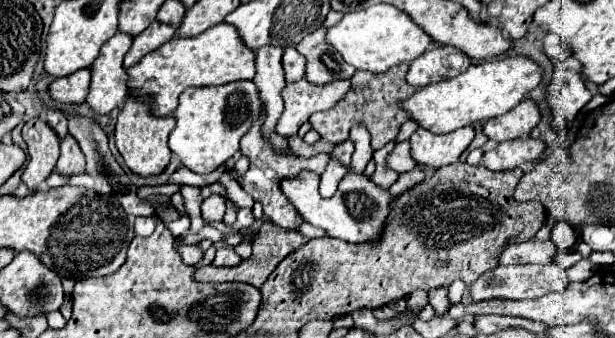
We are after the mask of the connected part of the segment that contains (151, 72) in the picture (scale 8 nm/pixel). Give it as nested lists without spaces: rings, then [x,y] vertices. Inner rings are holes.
[[[216,25],[198,37],[188,39],[170,39],[160,49],[148,53],[136,65],[128,69],[128,95],[134,95],[138,101],[152,105],[152,115],[172,115],[178,97],[188,87],[206,87],[206,85],[224,85],[240,79],[254,79],[254,51],[250,51],[238,37],[232,25]]]

